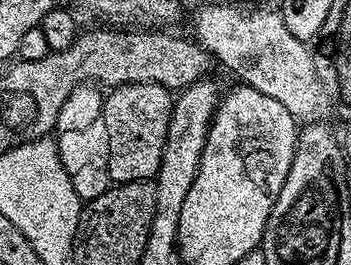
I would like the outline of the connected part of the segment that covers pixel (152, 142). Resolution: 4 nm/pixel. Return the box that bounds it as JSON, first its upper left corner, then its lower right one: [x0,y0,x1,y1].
[103,83,173,184]

